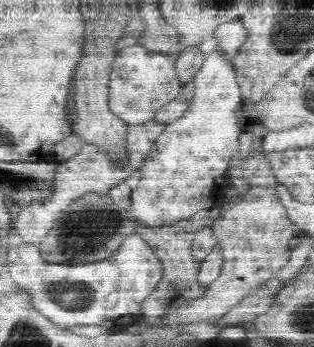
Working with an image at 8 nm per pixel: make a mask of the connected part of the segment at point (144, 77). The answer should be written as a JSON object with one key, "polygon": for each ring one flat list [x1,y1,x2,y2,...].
{"polygon":[[138,44,125,47,112,62,110,108,130,125,140,125,154,120,156,111,178,97,181,86,176,61,169,55,152,52]]}

